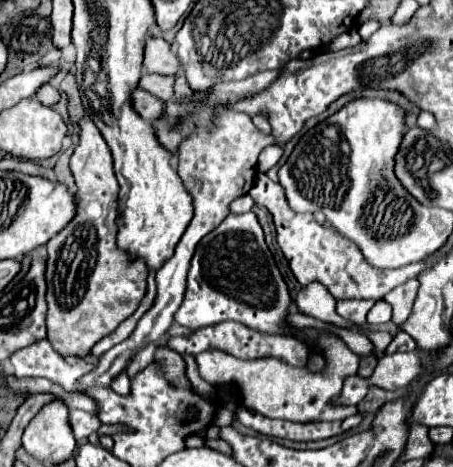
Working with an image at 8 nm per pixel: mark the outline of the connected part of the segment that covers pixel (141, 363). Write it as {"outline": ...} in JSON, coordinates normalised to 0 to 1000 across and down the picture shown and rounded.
{"outline":[[[331,739],[331,743],[318,743],[305,760],[300,760],[300,769],[296,769],[296,777],[278,790],[278,799],[283,799],[283,807],[296,807],[296,803],[305,803],[309,794],[318,794],[331,777],[336,777],[336,769],[340,769],[340,752],[344,752],[344,739]]]}

